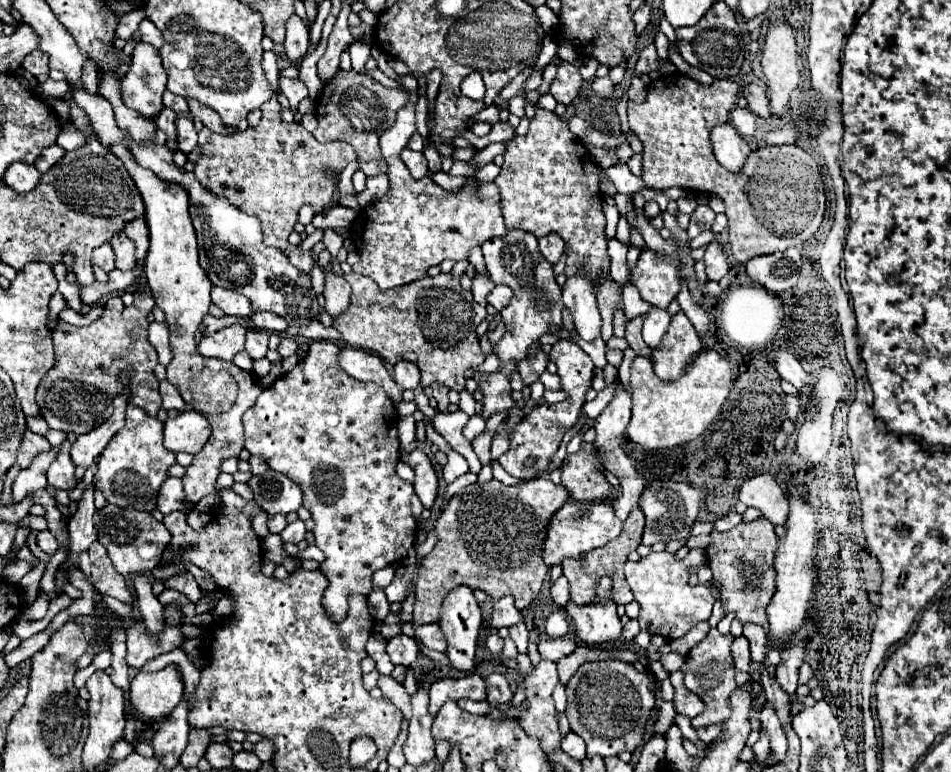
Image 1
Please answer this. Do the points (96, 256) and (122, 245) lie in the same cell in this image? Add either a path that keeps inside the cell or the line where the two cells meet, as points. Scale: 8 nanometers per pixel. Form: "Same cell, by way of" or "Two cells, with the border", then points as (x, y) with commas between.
Two cells, with the border (109, 242), (111, 244), (112, 250), (114, 251), (116, 268)

